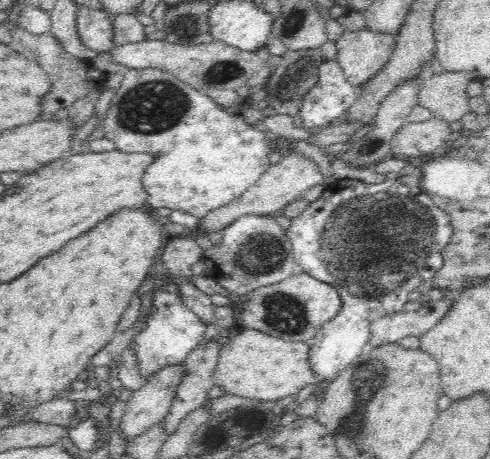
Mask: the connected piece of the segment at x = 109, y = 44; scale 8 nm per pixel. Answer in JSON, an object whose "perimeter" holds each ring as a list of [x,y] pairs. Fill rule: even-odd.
{"perimeter":[[[78,5],[76,22],[81,41],[98,53],[110,52],[114,47],[112,16],[104,9]]]}

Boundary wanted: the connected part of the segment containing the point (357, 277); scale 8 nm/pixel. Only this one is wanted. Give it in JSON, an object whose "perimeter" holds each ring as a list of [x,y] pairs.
{"perimeter":[[[400,177],[376,184],[346,178],[330,183],[318,200],[312,202],[298,218],[290,221],[287,236],[299,271],[325,284],[332,284],[342,299],[340,312],[323,324],[310,342],[309,363],[316,381],[307,393],[317,391],[324,395],[330,382],[334,382],[342,370],[363,357],[363,348],[372,336],[372,321],[402,311],[408,302],[408,294],[422,282],[431,281],[440,271],[443,250],[453,234],[451,216],[438,208],[422,188],[406,186]]]}

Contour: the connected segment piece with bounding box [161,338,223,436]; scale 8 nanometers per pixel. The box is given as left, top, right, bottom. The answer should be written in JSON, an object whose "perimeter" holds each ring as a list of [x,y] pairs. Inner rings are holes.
{"perimeter":[[[218,338],[208,344],[204,340],[183,360],[182,382],[176,390],[168,414],[161,421],[164,423],[164,429],[168,431],[168,436],[178,428],[190,412],[194,412],[198,406],[202,406],[210,399],[208,390],[215,385],[214,373],[222,348]]]}

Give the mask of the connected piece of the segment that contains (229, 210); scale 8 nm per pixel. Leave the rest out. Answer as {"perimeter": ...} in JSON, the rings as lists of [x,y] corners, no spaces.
{"perimeter":[[[290,151],[288,154],[283,154],[279,162],[270,165],[268,170],[260,177],[260,180],[248,188],[244,195],[232,200],[224,207],[216,208],[200,220],[198,230],[200,234],[205,233],[216,238],[224,228],[228,228],[232,225],[232,222],[236,222],[242,216],[275,216],[286,208],[290,202],[300,198],[301,194],[306,192],[308,188],[324,183],[326,183],[326,177],[323,173],[320,173],[320,168],[312,159],[308,159],[296,151]]]}

